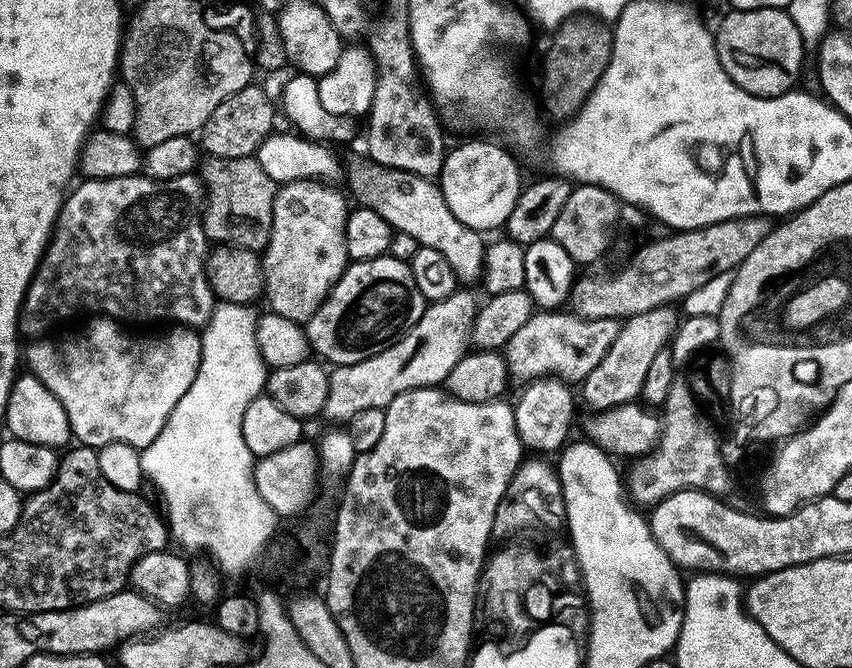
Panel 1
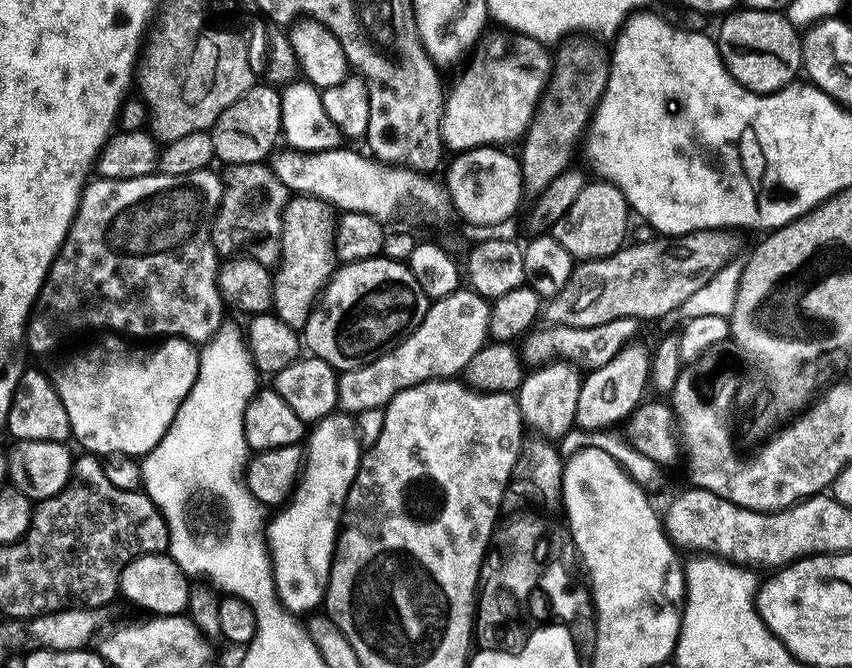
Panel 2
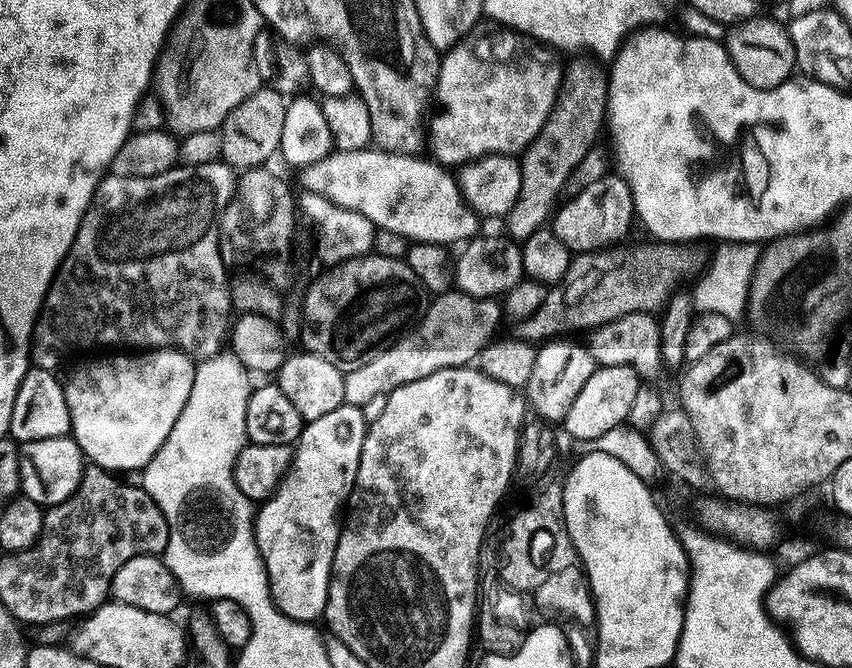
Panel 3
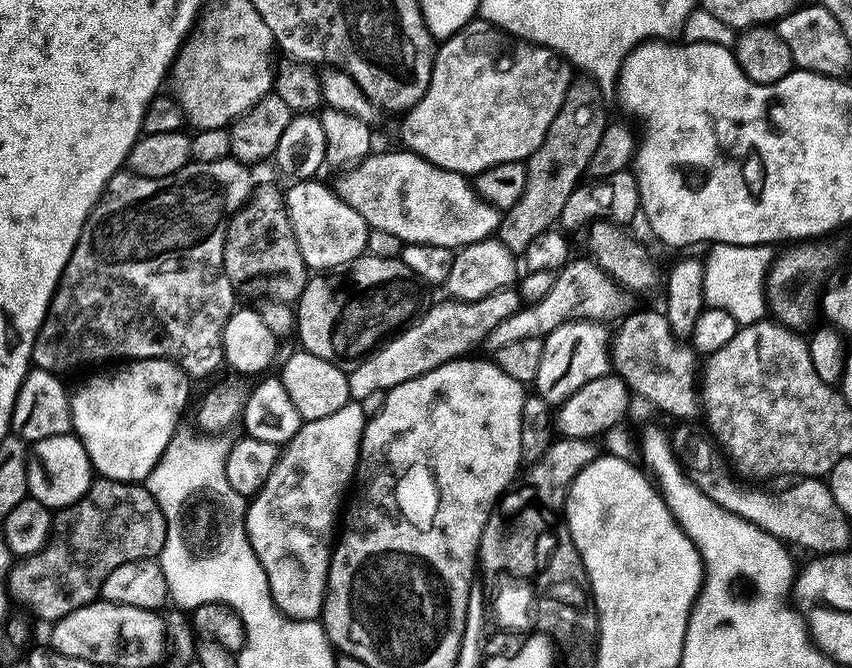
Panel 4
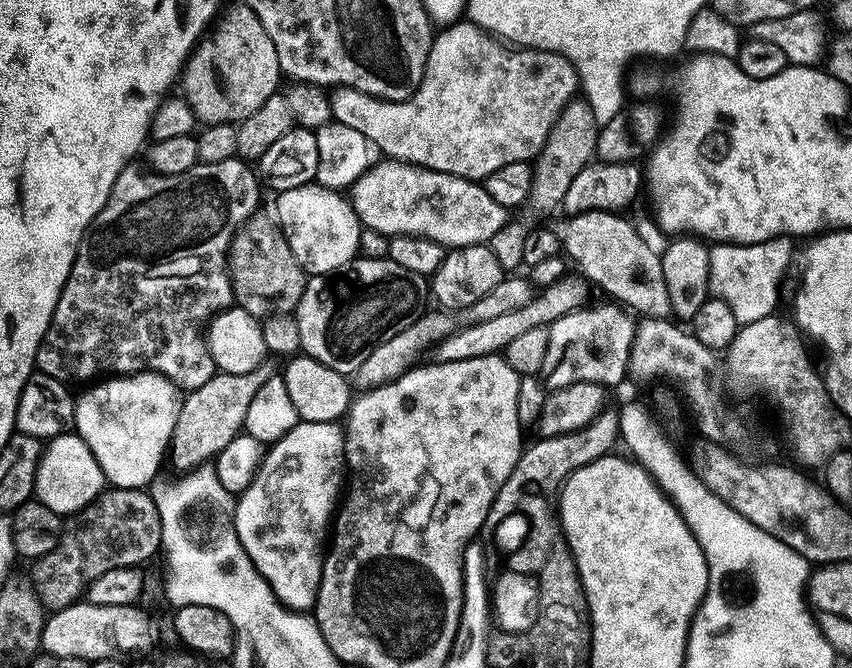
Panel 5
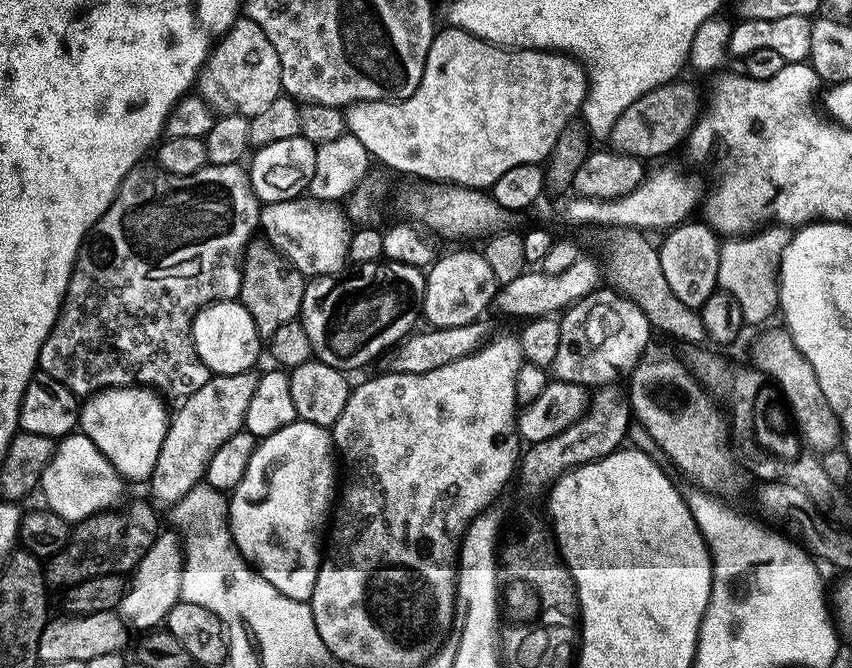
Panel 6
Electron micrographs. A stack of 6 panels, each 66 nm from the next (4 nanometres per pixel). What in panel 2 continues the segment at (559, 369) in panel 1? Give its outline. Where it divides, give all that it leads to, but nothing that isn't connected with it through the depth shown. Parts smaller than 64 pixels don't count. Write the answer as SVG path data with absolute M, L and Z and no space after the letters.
M622 317L616 321L606 322L605 325L590 326L589 328L579 328L565 322L552 324L549 328L537 327L523 337L522 360L528 366L545 366L560 361L567 362L580 370L601 368L606 366L606 362L610 362L610 358L617 356L626 343L635 337L632 335L636 332L636 326L638 324L635 319Z

